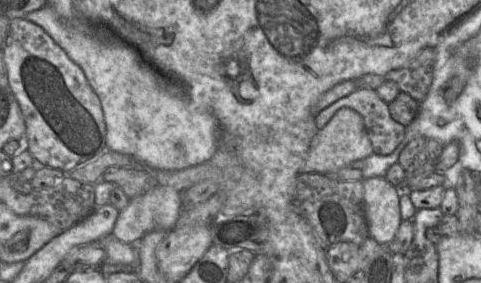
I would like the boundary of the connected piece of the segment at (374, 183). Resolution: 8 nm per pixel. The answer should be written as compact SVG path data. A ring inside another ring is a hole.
M386 177L363 178L362 183L369 236L381 245L388 245L402 222L399 204L402 192Z

